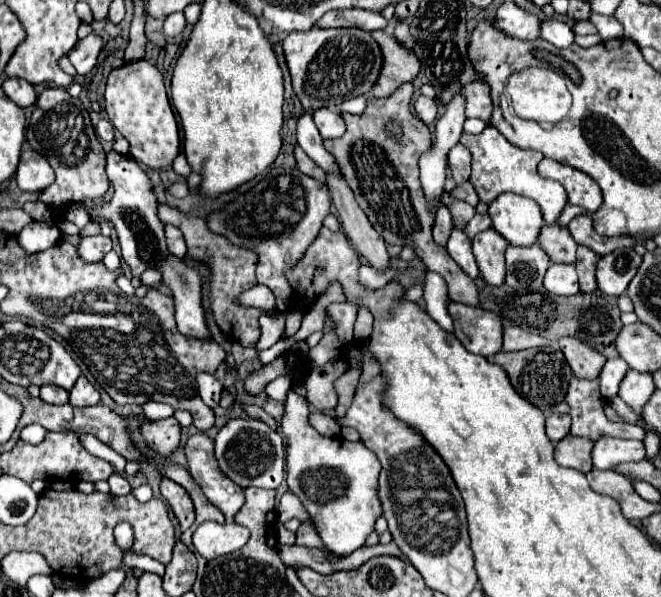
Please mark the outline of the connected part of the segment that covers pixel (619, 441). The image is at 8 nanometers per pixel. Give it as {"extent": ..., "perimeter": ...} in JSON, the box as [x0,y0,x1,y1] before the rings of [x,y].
{"extent":[593,438,645,470],"perimeter":[[[603,438],[597,440],[593,448],[593,464],[599,470],[615,470],[623,462],[641,462],[645,460],[645,446],[641,440],[623,440],[623,438]]]}

